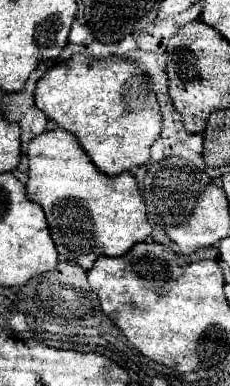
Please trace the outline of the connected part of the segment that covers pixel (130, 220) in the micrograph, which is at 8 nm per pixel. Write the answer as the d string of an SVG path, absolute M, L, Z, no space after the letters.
M56 128L56 130L46 130L46 132L38 134L36 138L32 138L32 142L28 142L28 152L26 152L26 154L28 154L28 162L30 162L30 168L28 168L28 182L26 182L26 196L28 196L28 200L32 200L32 202L36 202L36 204L40 204L40 206L44 208L44 214L46 214L46 220L48 220L48 228L50 228L52 240L54 240L58 252L60 252L60 256L64 256L66 260L74 260L74 262L80 264L84 270L90 270L92 264L94 264L94 260L96 260L100 254L104 254L104 256L122 256L122 254L126 254L128 248L132 248L132 246L138 244L138 242L144 242L144 240L152 234L152 226L150 226L148 220L146 220L144 200L142 200L142 194L140 194L140 190L138 190L136 178L134 178L130 172L118 174L116 178L108 178L108 174L96 170L96 168L92 166L92 160L88 160L88 154L84 154L84 148L80 146L80 142L76 142L76 136L74 136L72 132L68 132L68 130L64 132L64 130L60 130L60 128Z

